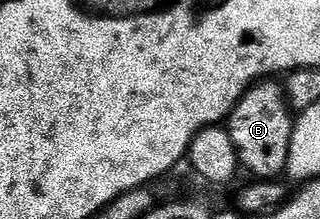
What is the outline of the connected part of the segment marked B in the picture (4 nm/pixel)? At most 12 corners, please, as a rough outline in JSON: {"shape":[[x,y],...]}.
{"shape":[[277,80],[236,103],[228,132],[254,179],[286,173],[295,118]]}

